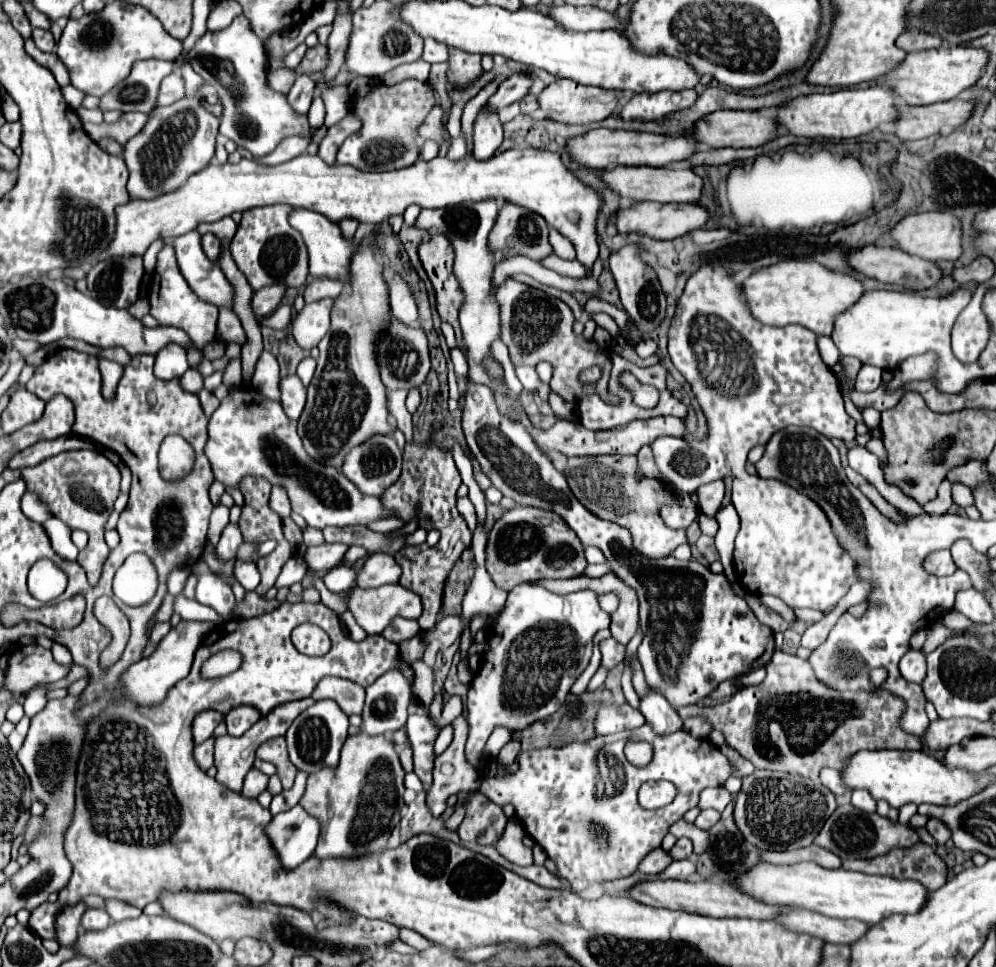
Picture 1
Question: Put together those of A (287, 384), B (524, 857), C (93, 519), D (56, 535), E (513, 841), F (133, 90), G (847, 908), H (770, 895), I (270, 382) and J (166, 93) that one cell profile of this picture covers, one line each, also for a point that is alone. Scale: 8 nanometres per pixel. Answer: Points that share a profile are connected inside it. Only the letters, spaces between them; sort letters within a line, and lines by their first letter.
A
B E
C
D
F
G H
I
J

